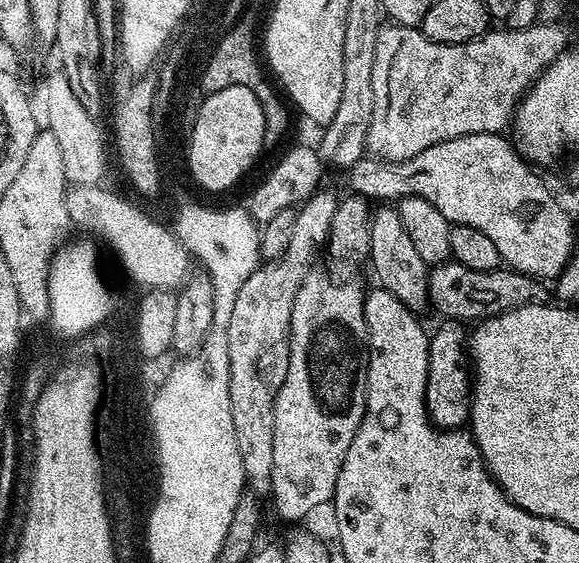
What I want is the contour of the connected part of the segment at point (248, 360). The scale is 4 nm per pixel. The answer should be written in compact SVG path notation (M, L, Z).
M320 189L301 203L296 211L294 233L290 237L290 245L280 259L261 262L238 293L234 301L234 309L230 312L230 325L226 329L226 349L230 361L230 417L234 417L234 438L238 440L238 453L242 457L242 469L247 486L253 492L271 492L272 466L274 465L274 405L276 388L282 385L288 368L290 349L288 348L288 325L290 309L298 291L298 285L304 280L313 266L312 258L316 250L328 238L330 221L334 221L338 195L332 191Z

